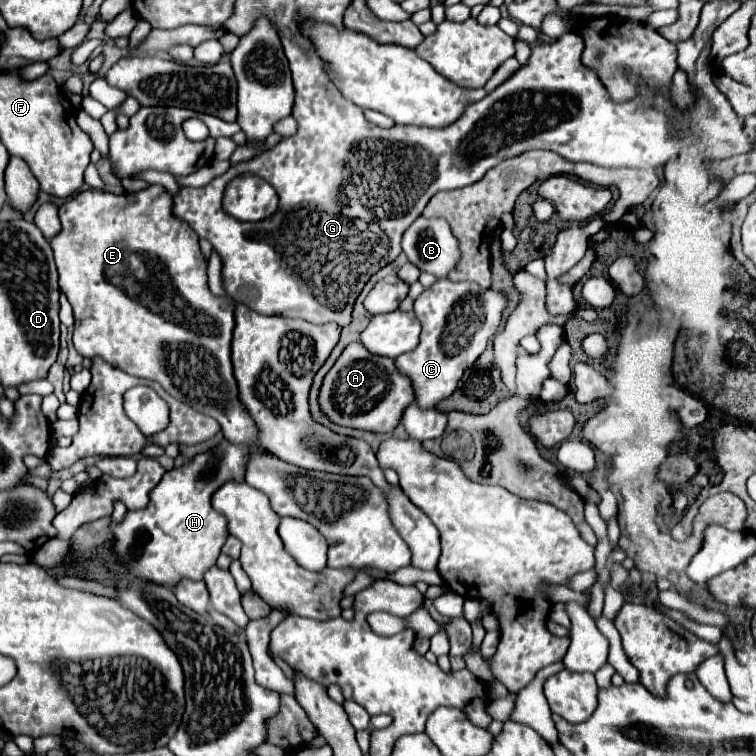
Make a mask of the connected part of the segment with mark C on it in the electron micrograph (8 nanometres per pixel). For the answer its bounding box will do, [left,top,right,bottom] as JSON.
[395,278,507,408]

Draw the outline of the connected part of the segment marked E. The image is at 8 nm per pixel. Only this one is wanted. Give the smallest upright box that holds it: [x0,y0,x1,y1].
[51,184,257,444]

